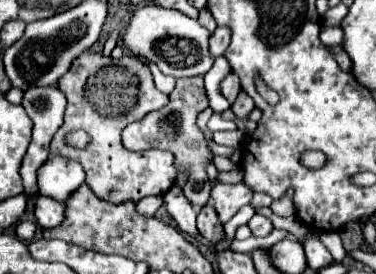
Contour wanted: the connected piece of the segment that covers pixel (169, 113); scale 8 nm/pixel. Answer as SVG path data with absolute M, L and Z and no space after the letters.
M203 76L181 78L181 80L177 80L171 100L165 108L161 108L157 112L149 112L143 120L125 126L125 130L121 134L123 146L129 150L149 150L149 148L171 150L175 154L175 162L179 164L179 168L185 168L189 172L189 180L183 188L183 194L185 194L185 198L189 198L189 202L193 202L193 206L197 210L201 210L201 206L209 204L209 192L211 192L211 182L205 174L205 166L213 158L213 154L207 148L205 136L201 134L201 130L195 124L197 116L207 106L209 106L209 100L207 100L207 94L203 88Z

